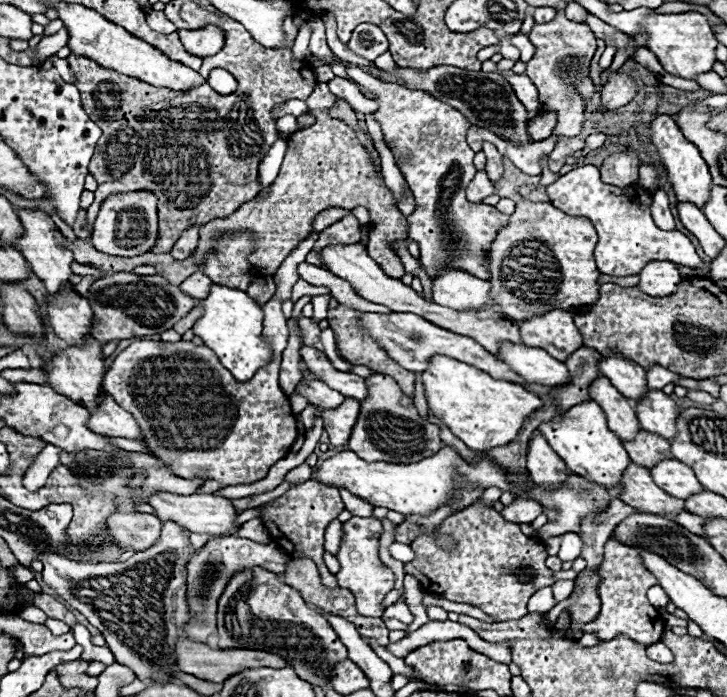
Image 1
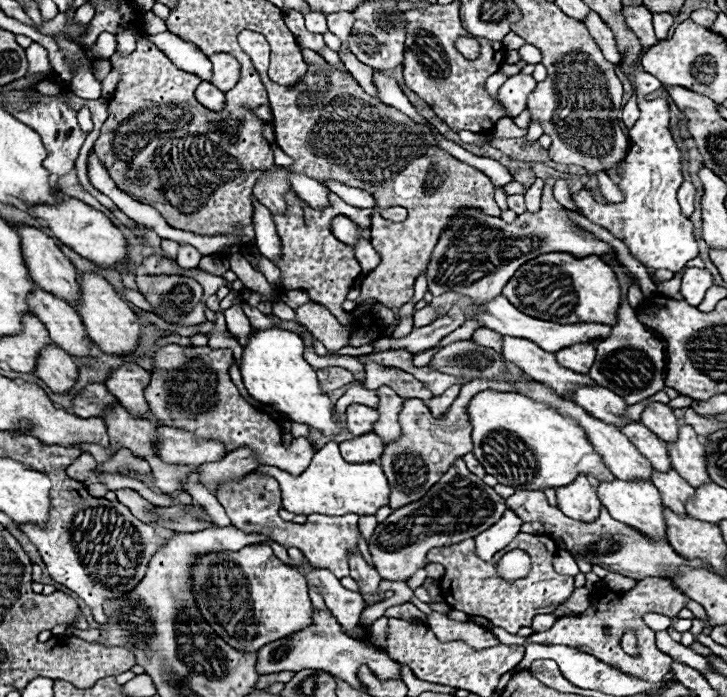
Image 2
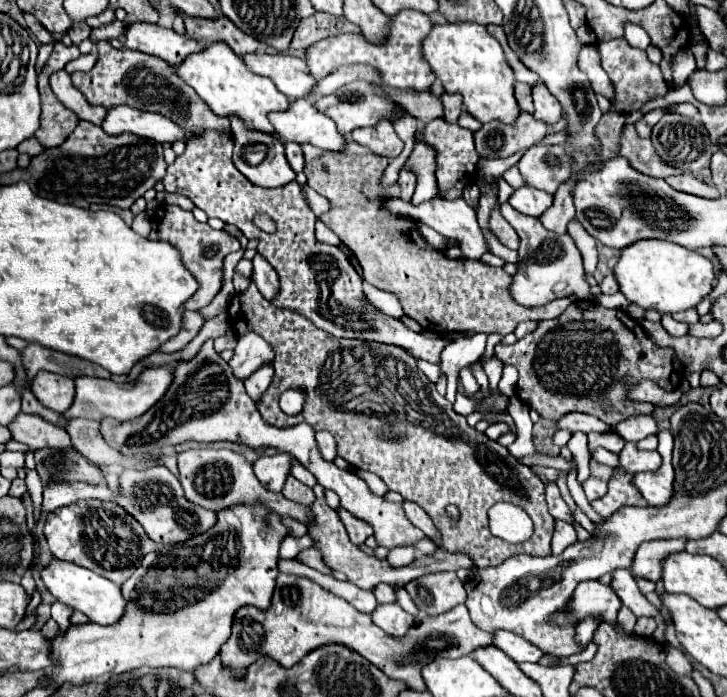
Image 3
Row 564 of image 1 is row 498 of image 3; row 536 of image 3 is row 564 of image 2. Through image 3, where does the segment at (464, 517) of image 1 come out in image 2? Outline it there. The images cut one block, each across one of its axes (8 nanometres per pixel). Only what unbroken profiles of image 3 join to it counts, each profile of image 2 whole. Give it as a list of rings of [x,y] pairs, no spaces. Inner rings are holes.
[[[520,532],[510,546],[506,546],[502,552],[496,552],[492,562],[484,562],[472,554],[474,550],[474,540],[464,540],[454,546],[444,546],[444,548],[432,548],[428,552],[428,562],[438,562],[446,568],[444,578],[440,580],[440,594],[444,600],[454,608],[462,610],[470,616],[484,616],[486,620],[492,622],[492,626],[500,626],[510,634],[516,634],[524,626],[532,626],[534,616],[538,614],[540,608],[546,608],[542,612],[550,614],[556,610],[558,604],[566,602],[574,588],[574,578],[556,574],[552,568],[552,558],[556,554],[556,542],[546,536],[546,534],[524,534]],[[510,550],[526,550],[528,556],[532,558],[532,568],[530,572],[514,582],[504,580],[500,574],[496,574],[496,562]]]

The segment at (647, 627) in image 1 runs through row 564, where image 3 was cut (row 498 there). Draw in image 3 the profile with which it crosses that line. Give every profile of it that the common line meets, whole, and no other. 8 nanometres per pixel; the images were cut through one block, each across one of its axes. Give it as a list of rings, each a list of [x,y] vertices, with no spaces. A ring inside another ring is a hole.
[[[618,472],[608,480],[608,492],[604,498],[590,502],[590,506],[604,518],[610,518],[622,506],[650,506],[644,498],[640,500],[638,488],[632,484],[632,474]]]

